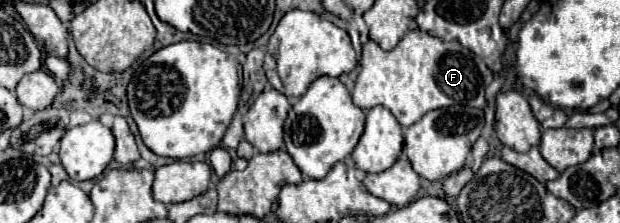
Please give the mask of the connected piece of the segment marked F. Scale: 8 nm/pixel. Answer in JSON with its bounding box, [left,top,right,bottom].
[351,29,493,127]

